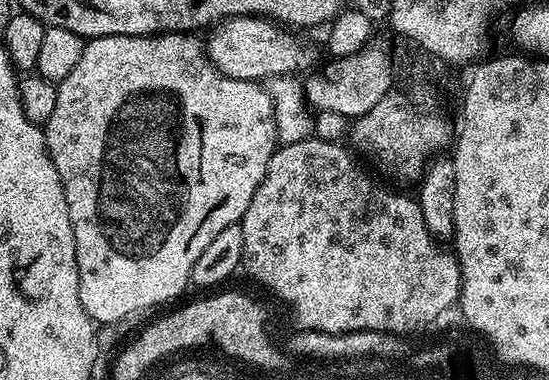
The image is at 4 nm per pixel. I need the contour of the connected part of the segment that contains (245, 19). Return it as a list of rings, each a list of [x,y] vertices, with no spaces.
[[[229,16],[215,25],[208,34],[206,51],[212,59],[212,65],[230,78],[267,82],[277,76],[307,73],[316,60],[316,52],[310,45],[291,36],[296,34],[279,23],[262,16]]]

